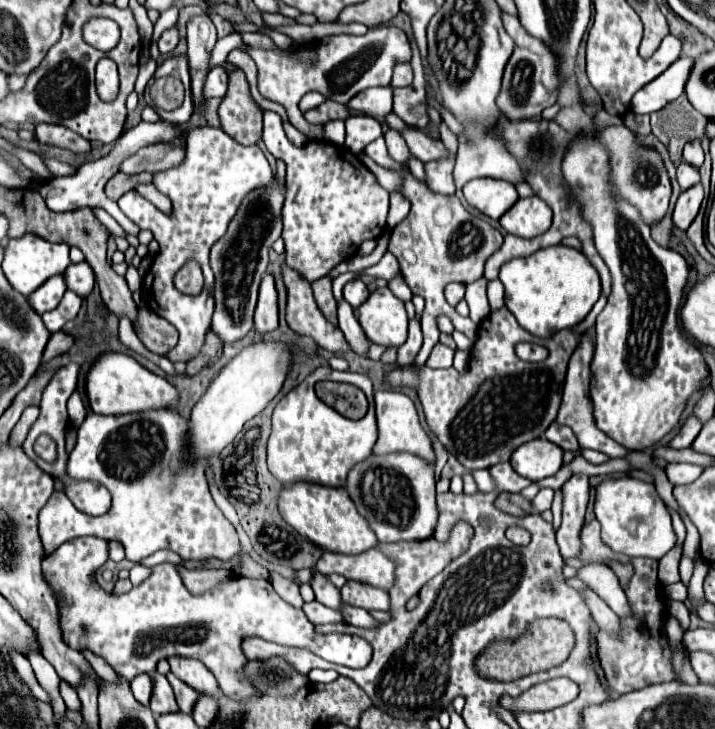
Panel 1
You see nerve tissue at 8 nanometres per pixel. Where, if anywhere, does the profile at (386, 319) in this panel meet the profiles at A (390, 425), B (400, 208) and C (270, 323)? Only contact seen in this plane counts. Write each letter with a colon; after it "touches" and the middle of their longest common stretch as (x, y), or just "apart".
A: apart
B: apart
C: apart

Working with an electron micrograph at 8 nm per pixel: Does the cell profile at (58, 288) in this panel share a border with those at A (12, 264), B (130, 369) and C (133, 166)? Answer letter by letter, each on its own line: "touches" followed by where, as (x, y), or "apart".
A: touches (45, 282)
B: apart
C: apart

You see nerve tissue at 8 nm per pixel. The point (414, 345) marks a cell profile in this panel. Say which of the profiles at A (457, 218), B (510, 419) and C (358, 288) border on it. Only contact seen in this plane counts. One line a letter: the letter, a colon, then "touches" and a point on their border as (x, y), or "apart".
A: touches (422, 340)
B: touches (405, 365)
C: apart

